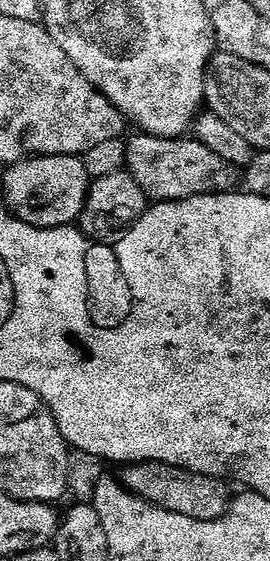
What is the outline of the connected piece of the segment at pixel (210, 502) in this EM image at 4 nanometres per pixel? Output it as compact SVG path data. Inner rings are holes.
M159 462L127 464L120 469L120 472L121 485L131 494L157 504L163 510L171 510L171 514L183 514L183 518L196 520L217 520L229 510L230 485L226 481L216 480L213 476L195 474L191 470L183 470L179 466Z

